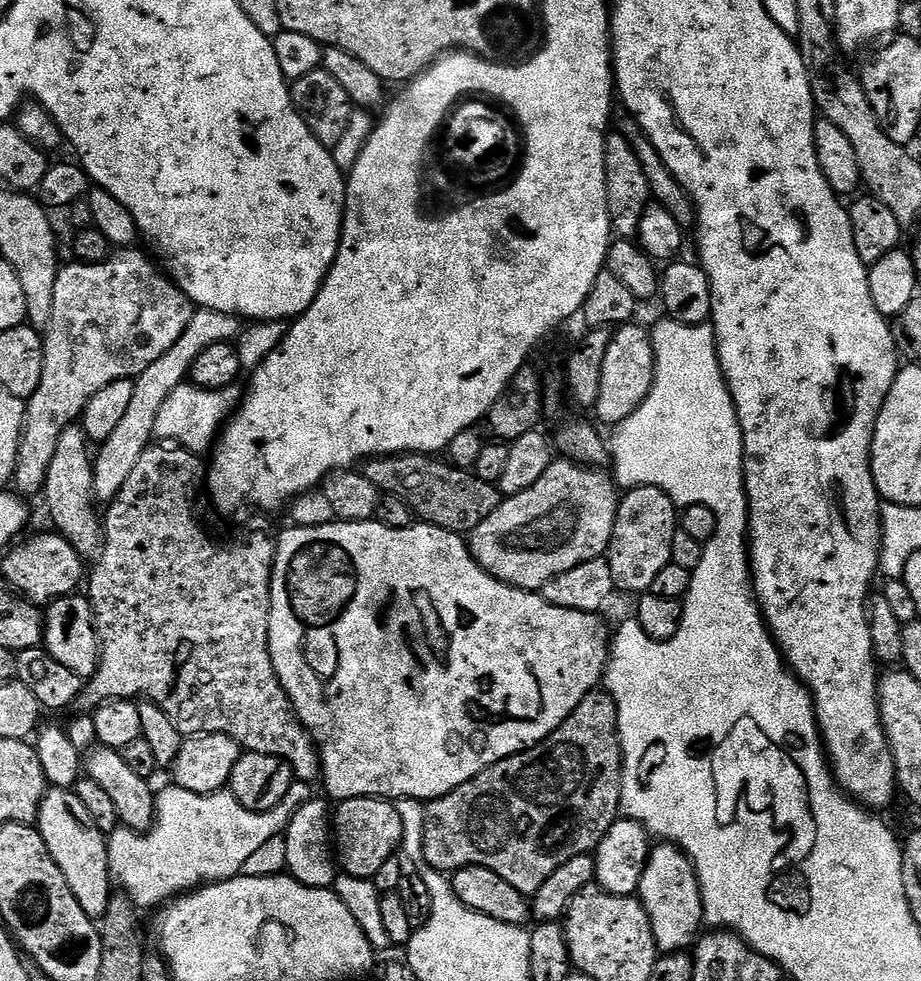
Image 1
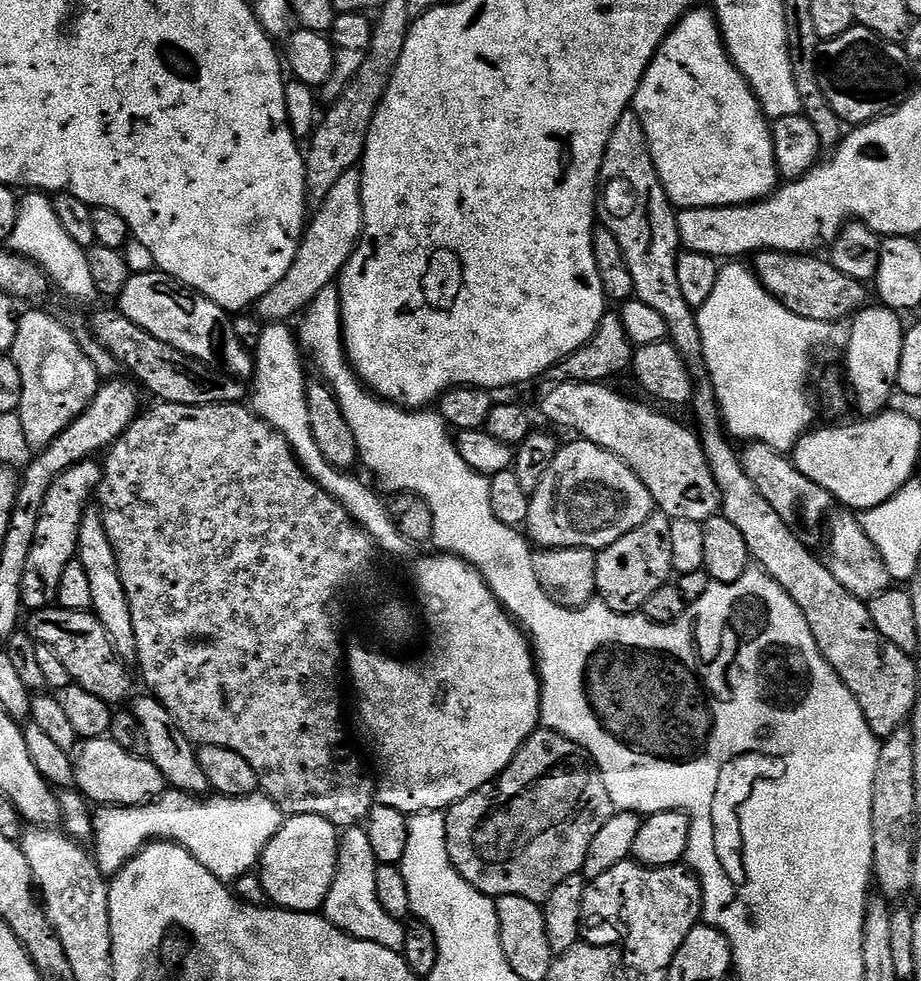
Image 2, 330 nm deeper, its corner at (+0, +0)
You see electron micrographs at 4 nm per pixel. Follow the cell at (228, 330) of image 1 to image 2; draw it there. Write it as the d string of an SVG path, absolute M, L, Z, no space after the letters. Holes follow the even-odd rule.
M359 167L346 170L346 174L342 174L342 178L338 178L338 183L332 187L330 194L326 194L326 198L317 207L320 209L317 212L315 209L311 213L294 262L290 266L290 270L286 270L286 278L282 278L282 282L278 282L278 286L274 286L274 290L266 290L266 294L262 294L262 298L257 300L254 305L255 315L259 316L261 321L284 320L280 322L288 322L291 316L293 318L299 317L304 309L308 307L308 304L314 302L314 298L318 298L320 291L326 290L326 286L337 283L340 273L344 271L346 262L354 254L354 250L360 242L361 234L364 233L361 186L362 178L360 177Z

